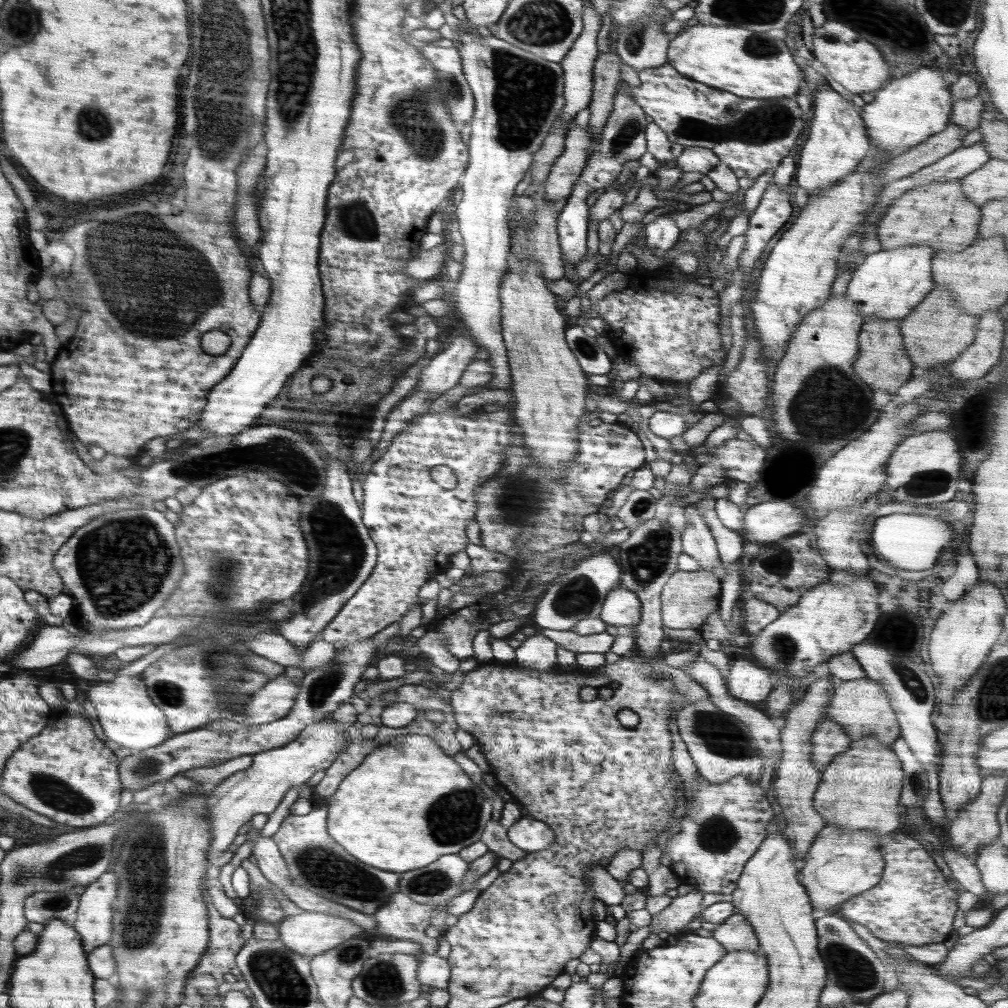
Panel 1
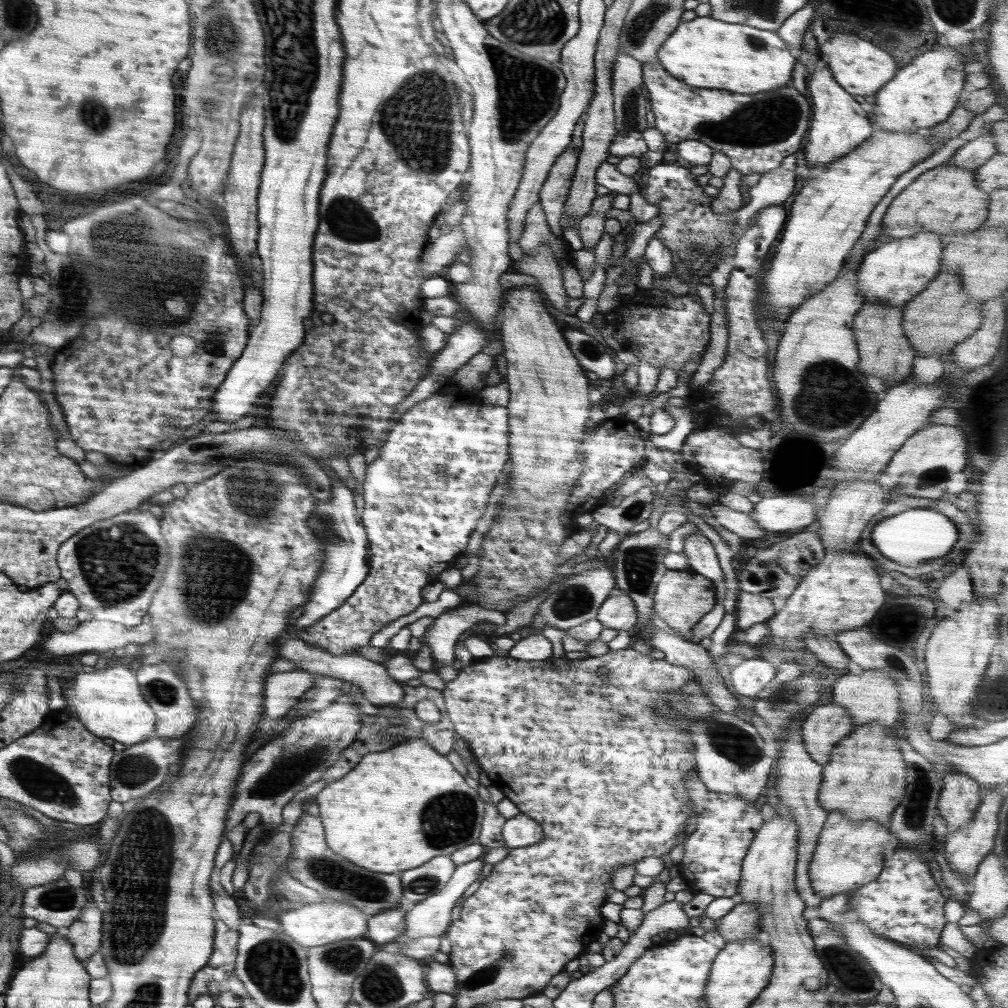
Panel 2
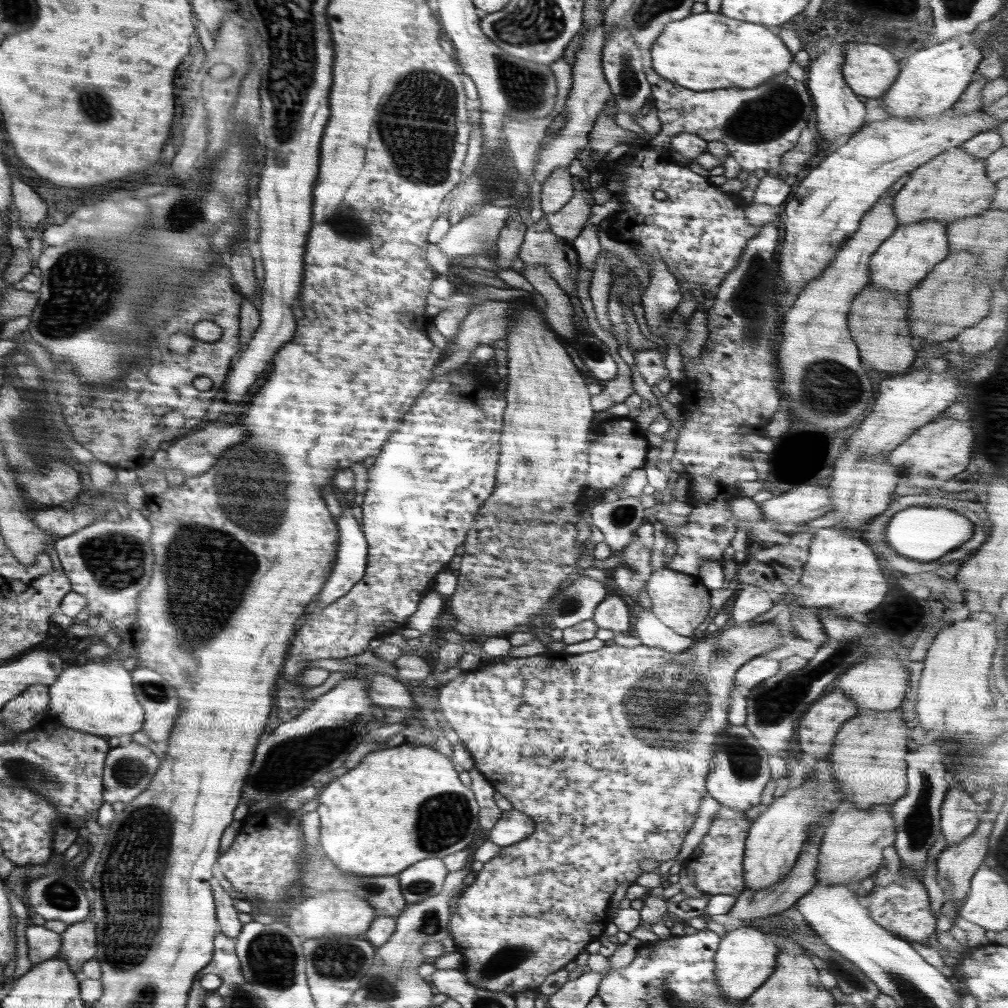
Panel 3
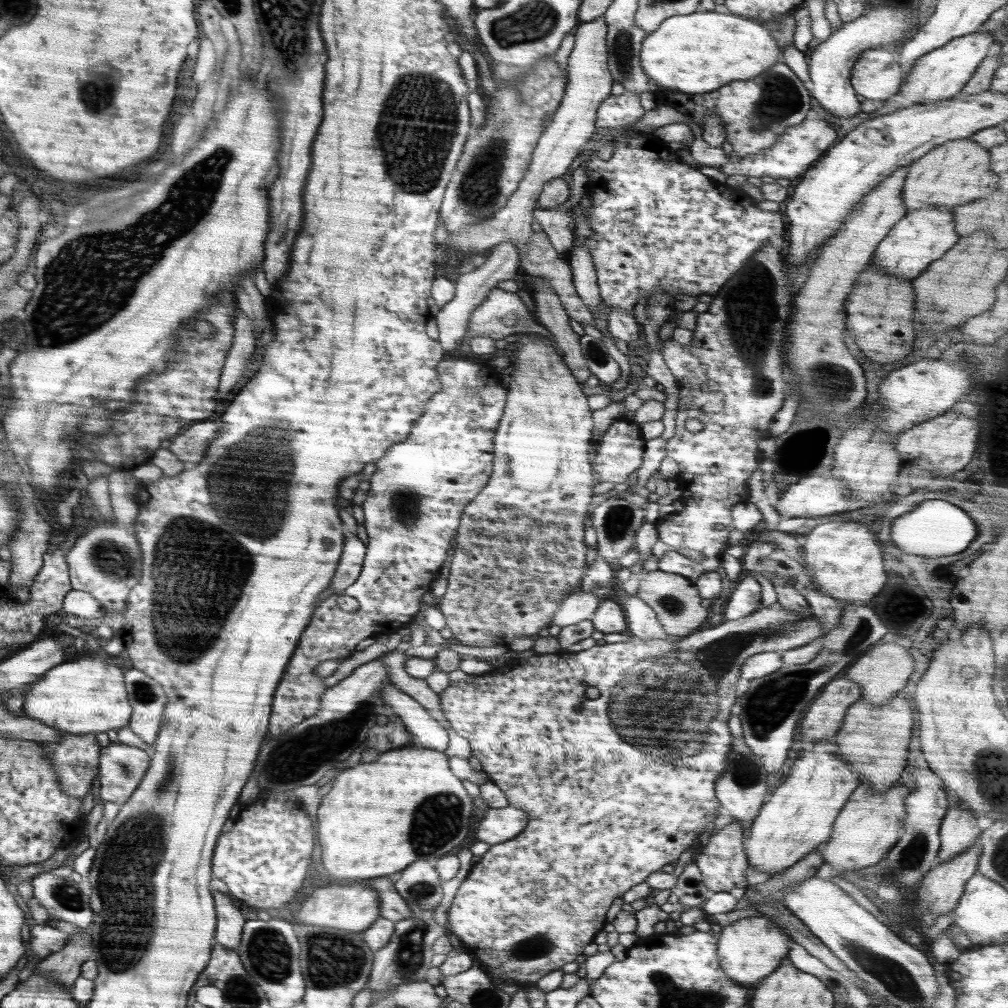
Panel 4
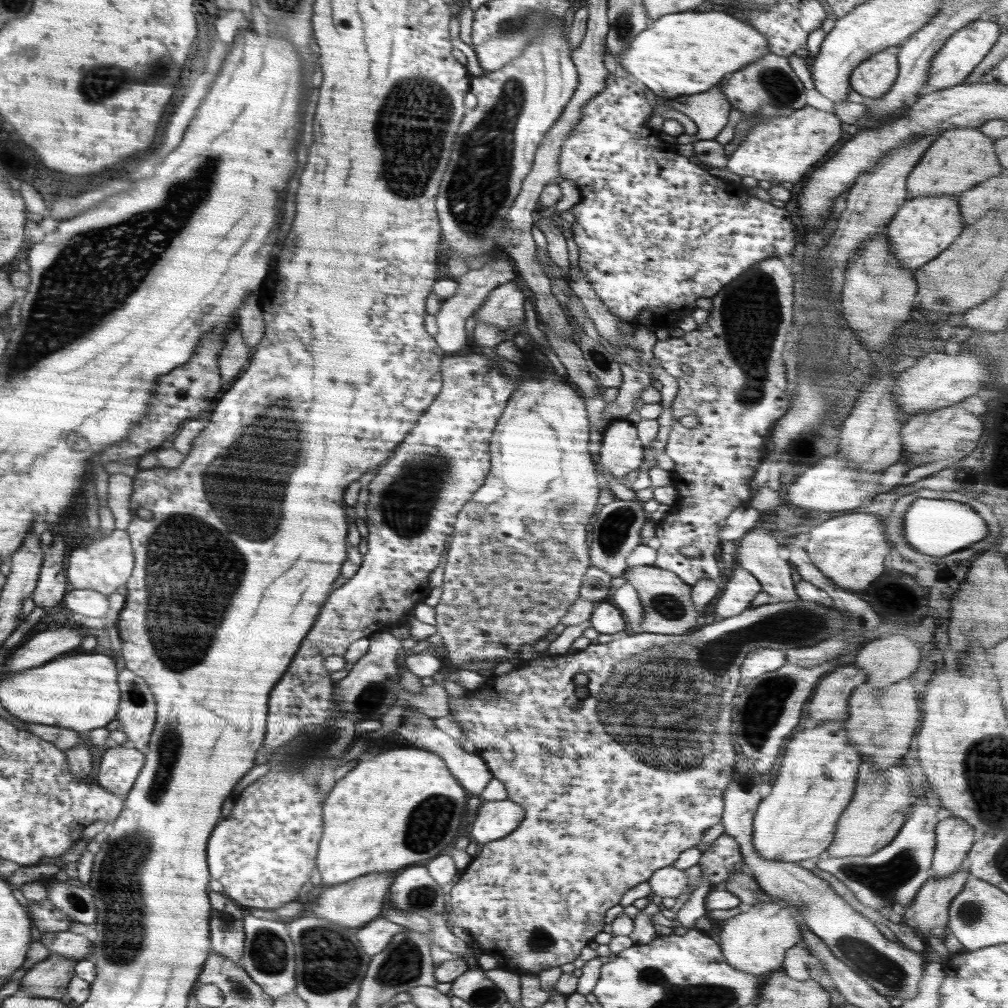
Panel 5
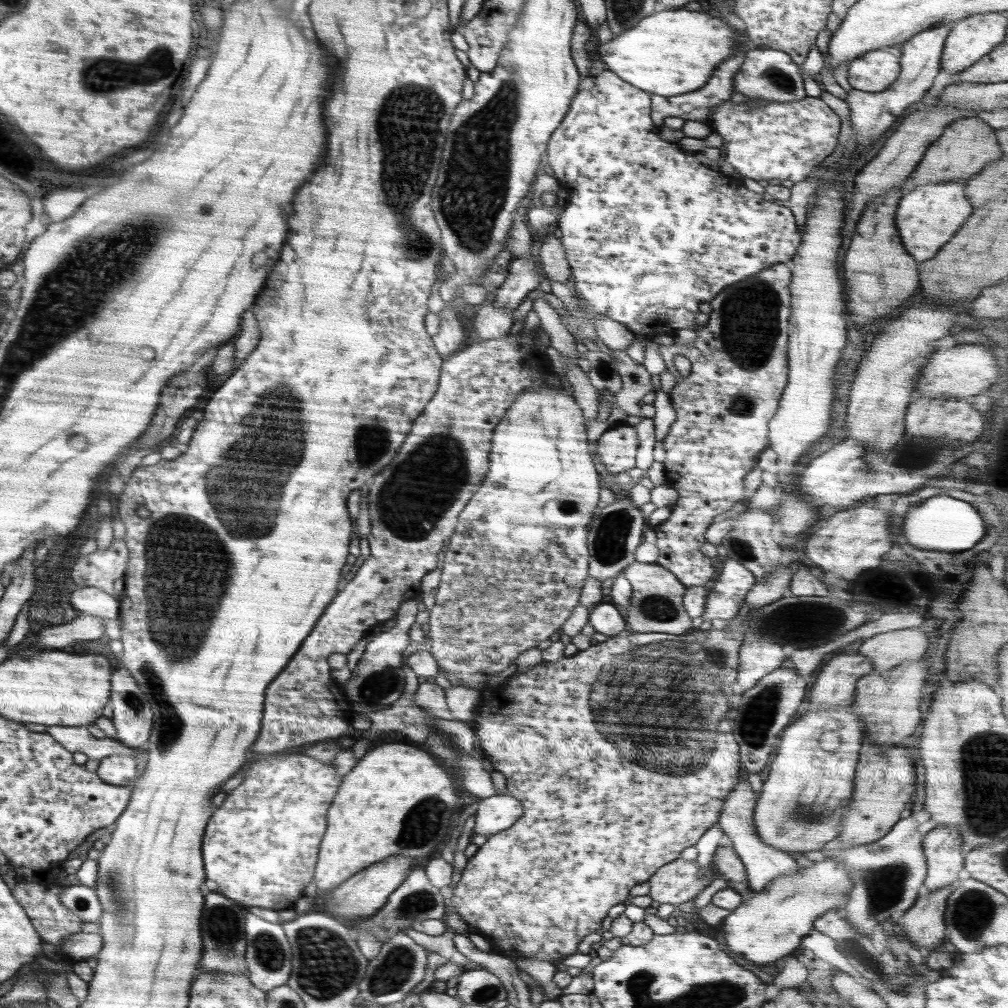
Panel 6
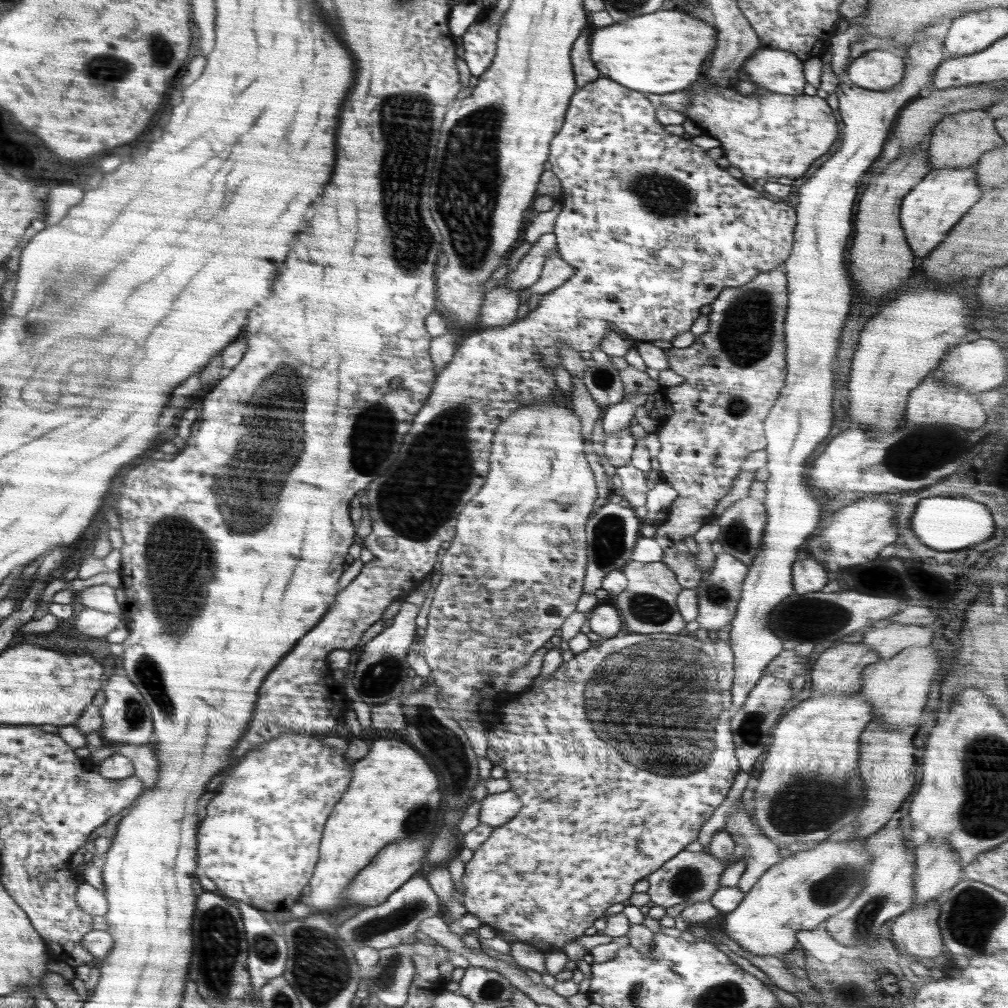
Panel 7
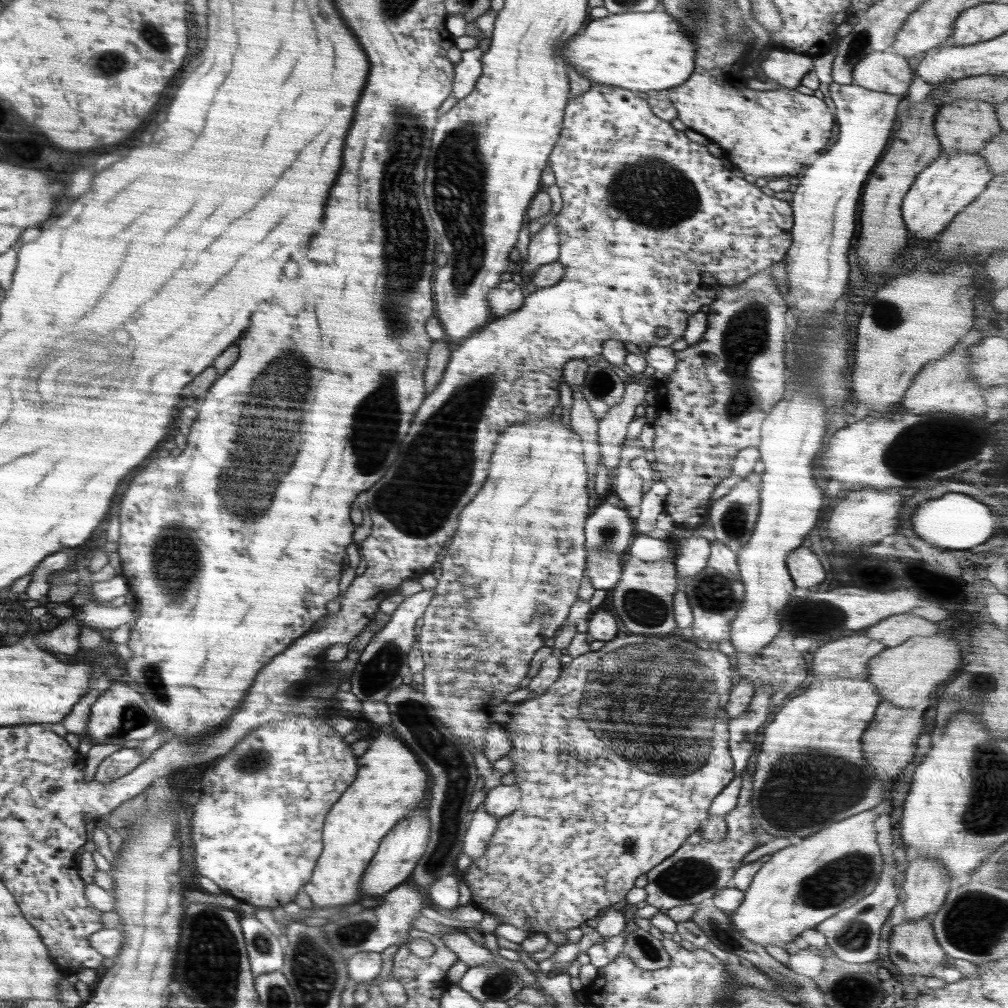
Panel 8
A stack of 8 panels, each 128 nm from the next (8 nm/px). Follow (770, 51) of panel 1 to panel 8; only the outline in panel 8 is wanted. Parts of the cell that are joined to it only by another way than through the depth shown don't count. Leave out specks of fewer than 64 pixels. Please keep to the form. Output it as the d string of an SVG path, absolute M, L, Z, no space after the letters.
M664 11L609 14L603 19L593 19L588 22L584 34L573 36L567 42L563 46L564 50L561 50L566 62L574 66L573 69L582 72L592 83L598 80L601 85L620 86L646 95L649 92L666 91L666 88L678 86L692 76L694 44L684 34L684 30L680 30L680 23L674 22L674 18L670 18L670 14Z

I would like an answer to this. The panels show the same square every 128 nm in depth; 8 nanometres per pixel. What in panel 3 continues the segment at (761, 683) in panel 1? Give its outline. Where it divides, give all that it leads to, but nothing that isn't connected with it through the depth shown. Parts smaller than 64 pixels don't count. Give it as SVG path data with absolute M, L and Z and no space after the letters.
M762 655L755 656L736 671L735 687L738 686L742 696L748 697L750 691L762 683L762 680L775 676L780 670L778 661L766 659Z

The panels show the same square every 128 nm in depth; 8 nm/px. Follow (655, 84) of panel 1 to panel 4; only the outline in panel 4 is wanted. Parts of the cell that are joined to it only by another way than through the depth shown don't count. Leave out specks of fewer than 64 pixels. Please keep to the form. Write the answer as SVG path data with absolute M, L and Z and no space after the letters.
M782 61L765 70L754 80L730 82L720 90L714 90L712 94L680 94L676 90L666 90L658 86L656 90L664 94L662 102L658 103L672 104L672 108L684 114L688 122L694 122L700 127L702 127L704 114L716 112L718 118L722 118L728 142L732 144L733 151L741 157L763 152L765 148L772 146L777 141L777 136L786 132L789 126L804 122L811 111L809 92L796 73Z

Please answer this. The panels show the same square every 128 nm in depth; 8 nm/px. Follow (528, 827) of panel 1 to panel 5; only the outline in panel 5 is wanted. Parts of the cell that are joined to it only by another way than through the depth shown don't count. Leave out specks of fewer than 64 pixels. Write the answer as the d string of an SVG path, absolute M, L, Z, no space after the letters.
M507 798L494 802L482 801L476 810L476 821L472 824L469 836L472 841L486 844L510 834L524 821L523 806Z

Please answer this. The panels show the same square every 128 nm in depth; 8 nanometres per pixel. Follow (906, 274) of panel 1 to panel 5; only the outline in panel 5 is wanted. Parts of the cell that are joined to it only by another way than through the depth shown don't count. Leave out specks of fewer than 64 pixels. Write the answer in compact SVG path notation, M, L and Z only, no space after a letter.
M948 195L908 199L886 228L891 252L898 258L904 269L914 272L926 262L930 262L932 258L936 258L942 250L946 250L962 232L958 198Z

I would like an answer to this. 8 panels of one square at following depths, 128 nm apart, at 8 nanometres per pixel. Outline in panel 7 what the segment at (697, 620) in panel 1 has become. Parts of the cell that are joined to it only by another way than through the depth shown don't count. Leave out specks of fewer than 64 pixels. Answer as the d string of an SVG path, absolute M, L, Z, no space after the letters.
M630 561L621 571L627 578L627 587L617 596L615 607L628 632L678 634L686 630L684 626L688 623L682 618L677 607L677 596L683 588L664 562Z

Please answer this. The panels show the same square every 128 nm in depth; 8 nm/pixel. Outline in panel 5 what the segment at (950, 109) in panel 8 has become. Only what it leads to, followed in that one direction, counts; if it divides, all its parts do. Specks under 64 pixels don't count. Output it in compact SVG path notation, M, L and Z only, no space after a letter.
M954 127L940 134L910 171L905 182L906 196L914 199L936 194L962 194L1003 171L994 150L994 138L982 134L979 128Z

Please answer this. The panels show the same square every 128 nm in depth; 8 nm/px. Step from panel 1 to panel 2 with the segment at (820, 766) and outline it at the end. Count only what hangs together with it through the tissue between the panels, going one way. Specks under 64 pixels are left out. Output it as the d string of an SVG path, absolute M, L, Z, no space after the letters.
M830 703L801 718L802 742L814 762L825 765L832 748L856 727L846 712L842 706Z

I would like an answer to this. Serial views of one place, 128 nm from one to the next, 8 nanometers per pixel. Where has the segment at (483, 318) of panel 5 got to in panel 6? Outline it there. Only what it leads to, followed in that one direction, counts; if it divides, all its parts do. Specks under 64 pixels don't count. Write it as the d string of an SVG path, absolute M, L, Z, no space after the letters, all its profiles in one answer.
M515 259L508 266L506 280L495 290L495 305L516 310L529 292L545 286L544 279L533 259Z

